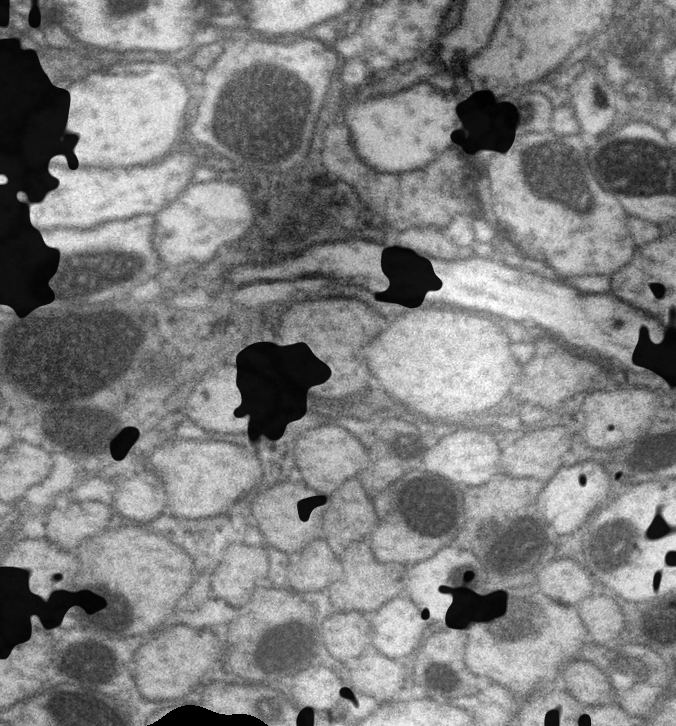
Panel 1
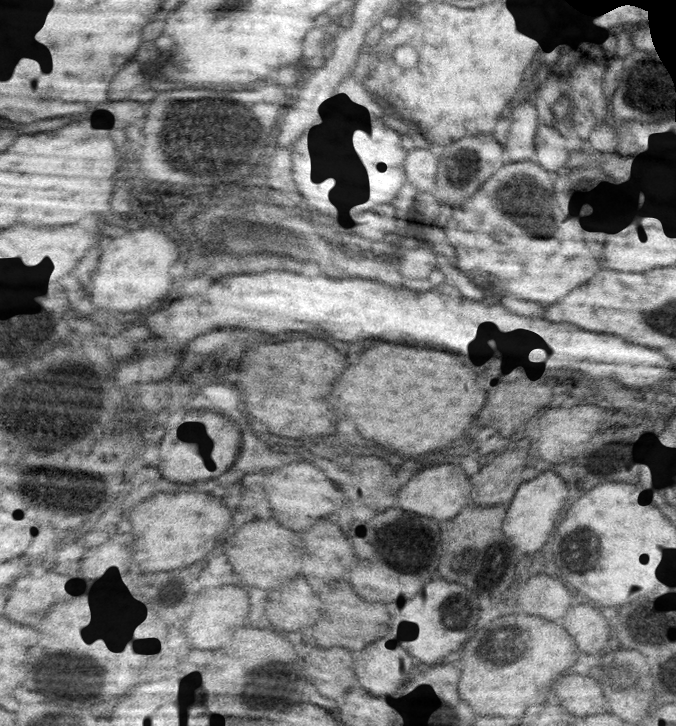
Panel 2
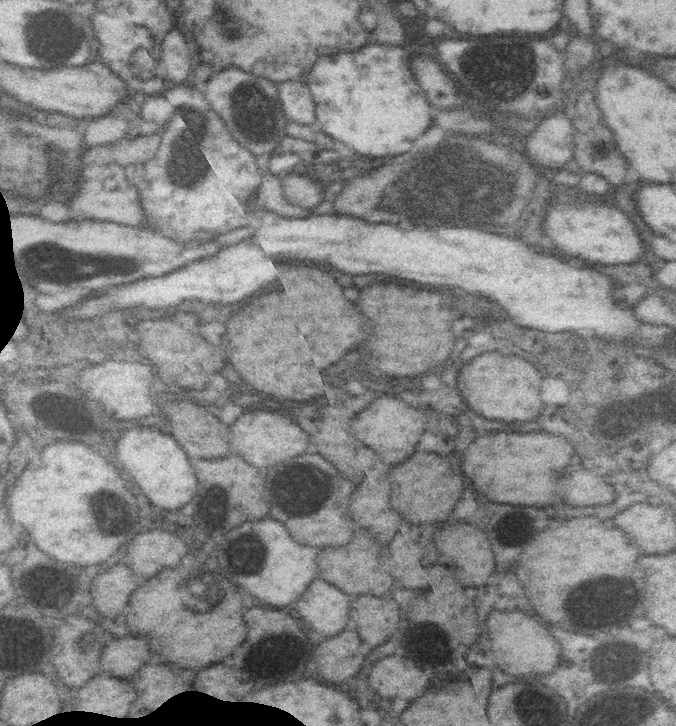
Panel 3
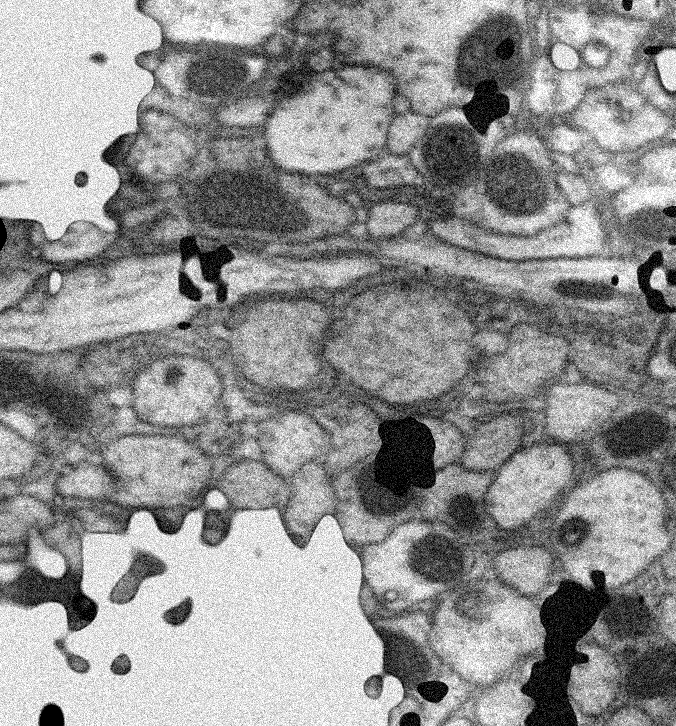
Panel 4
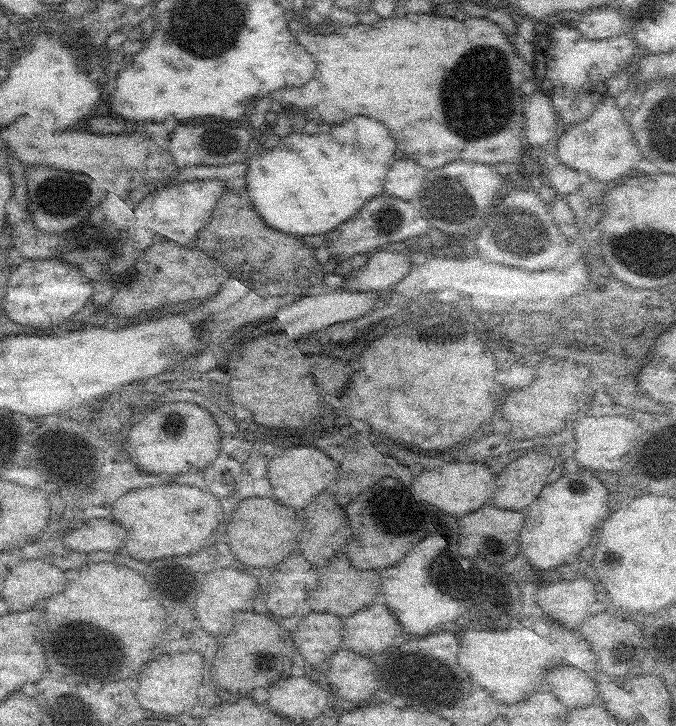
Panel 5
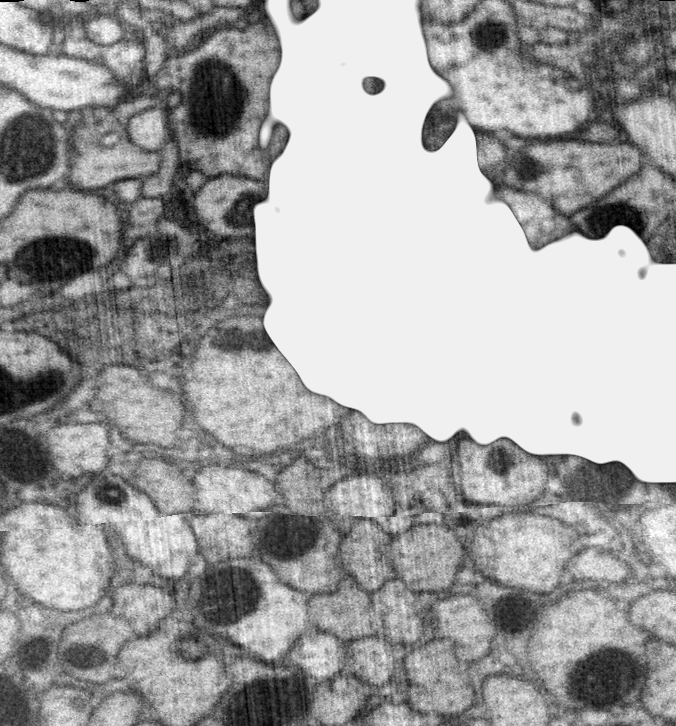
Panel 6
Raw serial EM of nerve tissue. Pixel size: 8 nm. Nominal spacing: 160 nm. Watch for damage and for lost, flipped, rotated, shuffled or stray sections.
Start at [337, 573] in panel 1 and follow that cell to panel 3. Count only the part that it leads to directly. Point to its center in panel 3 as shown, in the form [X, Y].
[405, 560]

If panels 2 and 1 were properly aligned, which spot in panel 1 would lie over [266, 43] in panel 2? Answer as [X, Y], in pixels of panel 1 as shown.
[312, 6]

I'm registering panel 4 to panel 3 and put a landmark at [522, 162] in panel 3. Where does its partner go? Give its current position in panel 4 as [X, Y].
[182, 166]

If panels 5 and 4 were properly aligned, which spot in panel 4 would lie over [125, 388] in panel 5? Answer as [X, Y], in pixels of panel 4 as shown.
[127, 336]

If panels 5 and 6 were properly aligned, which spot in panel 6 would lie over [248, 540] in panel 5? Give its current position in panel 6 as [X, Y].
[443, 571]

